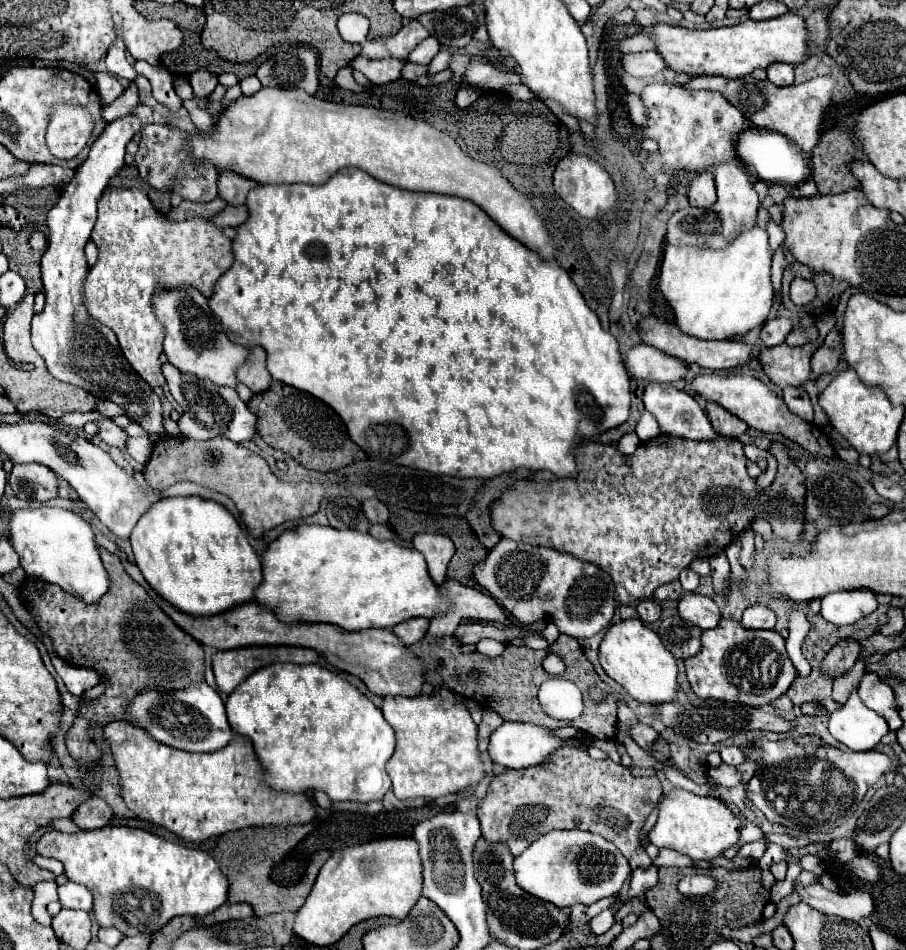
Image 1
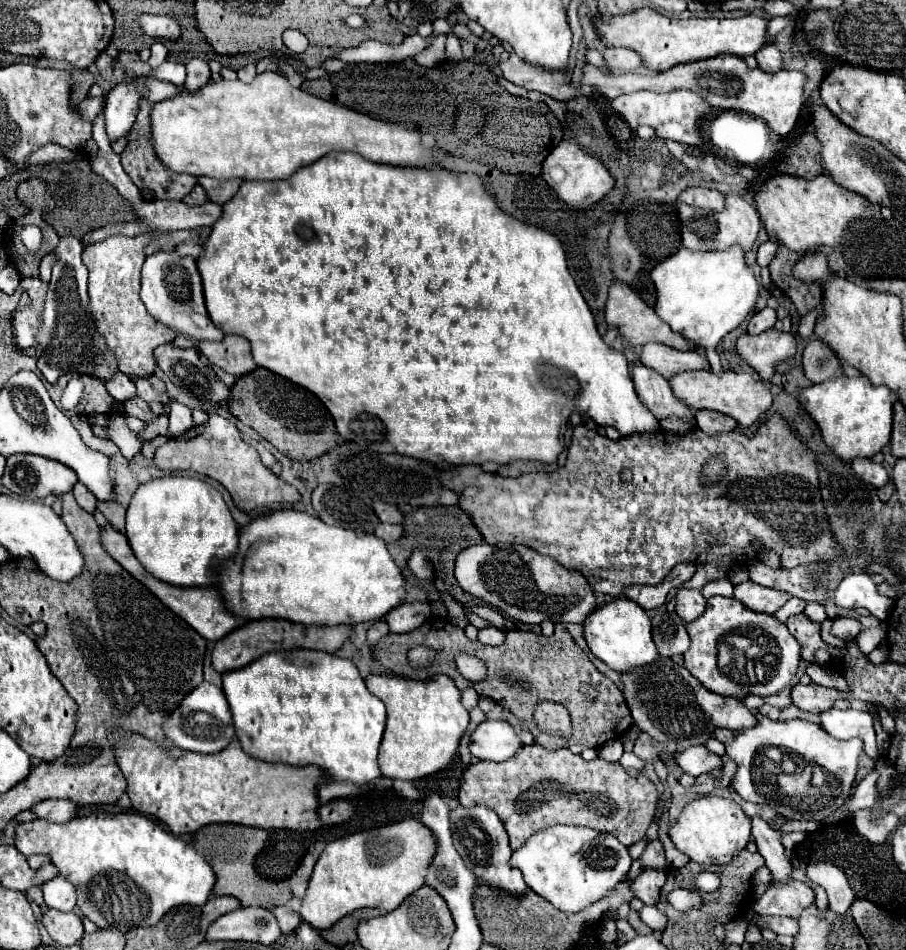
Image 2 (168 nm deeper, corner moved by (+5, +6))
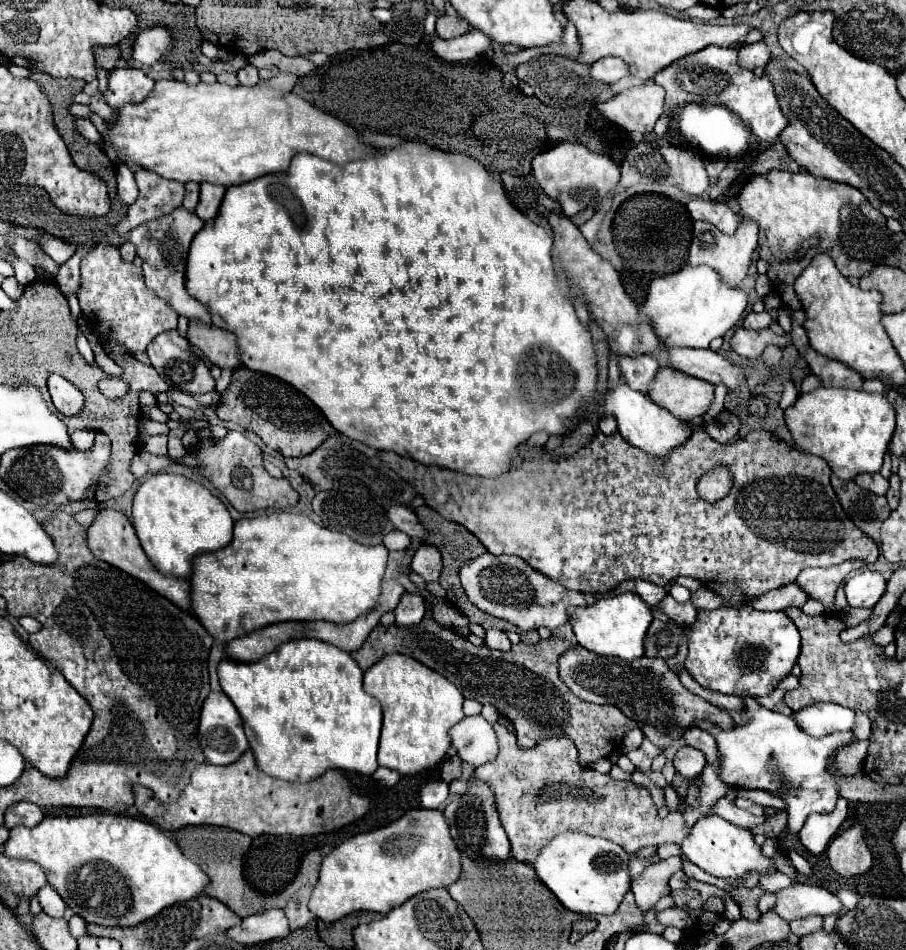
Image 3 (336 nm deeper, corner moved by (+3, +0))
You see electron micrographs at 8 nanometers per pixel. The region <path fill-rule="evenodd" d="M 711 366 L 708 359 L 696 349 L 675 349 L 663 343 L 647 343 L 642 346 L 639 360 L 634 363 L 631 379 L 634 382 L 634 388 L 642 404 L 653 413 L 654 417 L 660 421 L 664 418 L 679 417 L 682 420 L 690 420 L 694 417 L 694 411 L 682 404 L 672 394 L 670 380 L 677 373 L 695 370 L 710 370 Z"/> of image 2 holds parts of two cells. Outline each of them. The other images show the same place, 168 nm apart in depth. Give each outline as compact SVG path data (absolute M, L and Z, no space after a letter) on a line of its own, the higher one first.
M647 343L642 346L639 360L646 367L658 371L666 380L677 373L710 370L708 359L696 349L675 349L663 343Z
M640 360L634 363L631 379L642 404L658 421L666 417L679 417L682 420L694 417L694 411L674 397L668 380L658 371L644 366Z

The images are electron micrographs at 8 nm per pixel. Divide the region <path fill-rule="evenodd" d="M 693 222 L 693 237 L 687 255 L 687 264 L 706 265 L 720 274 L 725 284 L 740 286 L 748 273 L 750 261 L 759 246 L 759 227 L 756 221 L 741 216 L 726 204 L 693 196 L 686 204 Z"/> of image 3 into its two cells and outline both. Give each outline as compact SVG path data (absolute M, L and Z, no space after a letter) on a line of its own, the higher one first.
M693 196L686 204L692 220L699 220L712 223L720 232L733 236L739 225L739 216L732 209L720 201L702 199L700 196Z
M739 216L739 225L733 236L720 232L712 223L695 220L693 222L693 237L687 255L687 264L692 266L706 265L720 274L725 284L740 286L748 273L750 261L759 246L759 227L756 221L746 216Z

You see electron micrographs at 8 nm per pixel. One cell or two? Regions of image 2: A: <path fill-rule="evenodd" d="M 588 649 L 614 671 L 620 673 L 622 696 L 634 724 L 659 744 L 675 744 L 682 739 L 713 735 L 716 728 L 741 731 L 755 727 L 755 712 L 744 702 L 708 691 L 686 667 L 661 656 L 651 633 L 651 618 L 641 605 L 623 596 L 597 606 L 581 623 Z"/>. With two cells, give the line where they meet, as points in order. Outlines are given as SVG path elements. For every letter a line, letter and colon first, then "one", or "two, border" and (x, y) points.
A: two, border (660, 655), (652, 662), (619, 672)

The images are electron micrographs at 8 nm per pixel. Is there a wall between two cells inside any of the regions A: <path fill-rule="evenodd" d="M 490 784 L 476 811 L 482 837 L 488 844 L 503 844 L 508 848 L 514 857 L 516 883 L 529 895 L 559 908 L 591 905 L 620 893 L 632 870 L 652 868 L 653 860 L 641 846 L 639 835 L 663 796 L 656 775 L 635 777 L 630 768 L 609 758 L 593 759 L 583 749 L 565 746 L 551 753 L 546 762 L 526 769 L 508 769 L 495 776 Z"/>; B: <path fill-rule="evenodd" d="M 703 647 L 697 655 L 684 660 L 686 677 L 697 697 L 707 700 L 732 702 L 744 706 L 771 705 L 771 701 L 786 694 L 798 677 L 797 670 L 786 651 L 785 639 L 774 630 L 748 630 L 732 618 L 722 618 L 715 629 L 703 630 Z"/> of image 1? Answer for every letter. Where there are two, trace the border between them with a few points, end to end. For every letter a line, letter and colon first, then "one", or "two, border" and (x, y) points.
A: two, border (514, 857), (548, 830), (579, 829), (588, 830), (612, 842), (626, 858), (631, 870)
B: one

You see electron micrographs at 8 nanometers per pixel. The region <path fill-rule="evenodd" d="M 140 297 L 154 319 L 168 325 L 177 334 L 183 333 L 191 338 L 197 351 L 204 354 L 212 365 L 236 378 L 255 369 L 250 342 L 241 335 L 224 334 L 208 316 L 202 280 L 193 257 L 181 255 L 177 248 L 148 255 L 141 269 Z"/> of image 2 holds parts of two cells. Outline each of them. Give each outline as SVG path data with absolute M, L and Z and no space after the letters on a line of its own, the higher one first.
M177 248L156 251L146 257L141 269L140 297L154 319L168 325L177 334L188 336L195 345L200 341L216 342L225 335L208 316L195 259L181 255Z
M225 334L221 340L200 341L195 347L200 354L207 357L209 363L236 378L250 373L256 367L251 355L250 342L241 335Z

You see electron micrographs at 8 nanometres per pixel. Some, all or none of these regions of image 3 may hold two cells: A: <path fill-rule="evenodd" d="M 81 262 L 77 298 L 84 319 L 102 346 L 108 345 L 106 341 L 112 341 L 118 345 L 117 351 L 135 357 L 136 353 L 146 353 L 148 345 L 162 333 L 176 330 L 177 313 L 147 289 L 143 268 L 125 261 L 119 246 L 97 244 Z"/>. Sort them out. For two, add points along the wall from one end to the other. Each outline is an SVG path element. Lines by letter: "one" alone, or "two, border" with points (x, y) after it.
A: one

